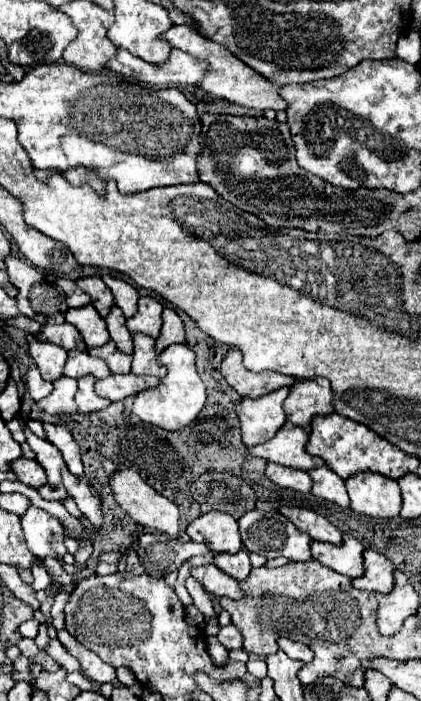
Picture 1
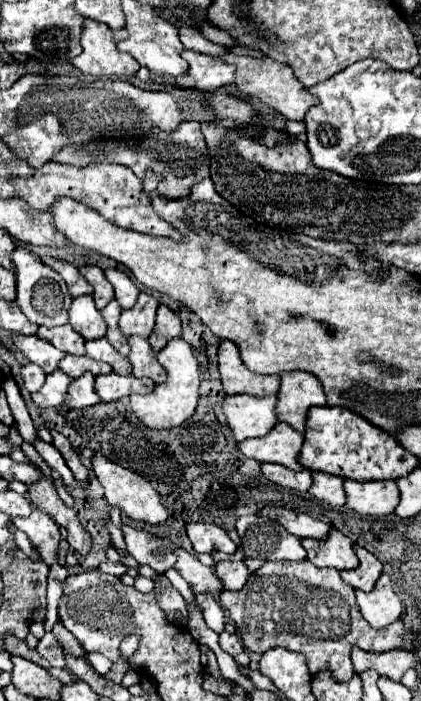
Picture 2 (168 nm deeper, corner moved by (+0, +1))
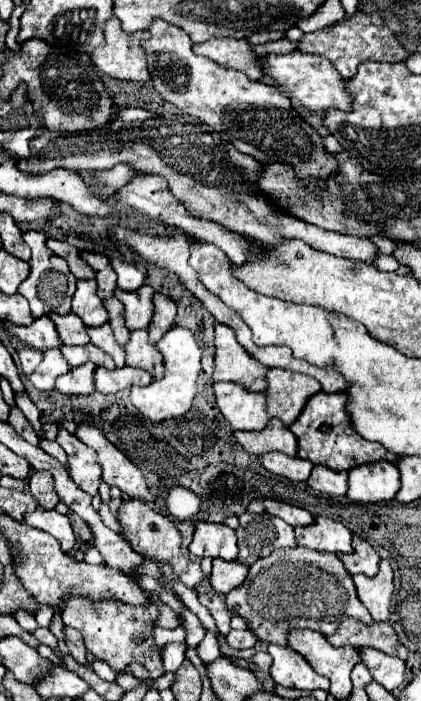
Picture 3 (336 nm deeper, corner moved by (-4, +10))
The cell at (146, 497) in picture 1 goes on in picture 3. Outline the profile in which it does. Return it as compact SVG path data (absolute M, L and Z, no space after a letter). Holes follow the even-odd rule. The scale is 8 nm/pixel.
M81 423L77 429L77 437L97 451L97 461L103 469L103 481L109 487L119 487L131 499L147 503L157 501L157 495L149 491L141 469L133 465L113 443L109 443L97 427Z

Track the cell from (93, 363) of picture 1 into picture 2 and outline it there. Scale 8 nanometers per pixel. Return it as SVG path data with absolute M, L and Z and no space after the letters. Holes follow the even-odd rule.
M67 354L67 356L59 362L59 368L61 368L69 378L79 378L79 376L85 374L85 372L91 372L93 376L111 374L111 366L109 366L109 364L97 362L97 360L87 358L87 356L71 356L71 354Z

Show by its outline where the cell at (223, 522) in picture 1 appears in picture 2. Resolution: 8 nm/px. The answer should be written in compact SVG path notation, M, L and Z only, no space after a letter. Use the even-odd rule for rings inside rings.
M191 522L187 524L187 536L193 544L193 550L197 554L205 552L225 552L233 554L237 550L235 542L227 536L227 532L215 524L205 524L205 522Z

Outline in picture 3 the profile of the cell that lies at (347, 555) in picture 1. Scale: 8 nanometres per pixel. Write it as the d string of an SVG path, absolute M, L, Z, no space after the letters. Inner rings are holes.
M317 517L307 527L295 527L297 543L321 553L351 553L351 531L327 517Z

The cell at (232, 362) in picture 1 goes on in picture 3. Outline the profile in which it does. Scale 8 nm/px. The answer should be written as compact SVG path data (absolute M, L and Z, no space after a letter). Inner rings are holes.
M215 325L215 381L241 383L249 391L267 391L267 367L247 355L231 327Z

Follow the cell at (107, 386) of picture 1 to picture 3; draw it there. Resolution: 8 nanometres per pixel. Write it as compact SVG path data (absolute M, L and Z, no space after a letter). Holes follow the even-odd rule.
M123 367L123 369L95 369L95 389L101 393L117 393L121 389L133 387L133 385L149 385L153 381L151 373L135 367Z

